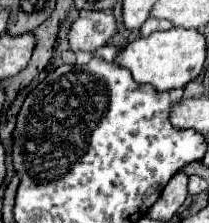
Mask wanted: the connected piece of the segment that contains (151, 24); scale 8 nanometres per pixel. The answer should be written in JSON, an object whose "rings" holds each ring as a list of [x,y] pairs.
{"rings":[[[149,18],[143,26],[141,26],[141,34],[143,36],[149,36],[151,32],[155,30],[169,30],[171,24],[167,20],[155,20],[155,18]]]}

